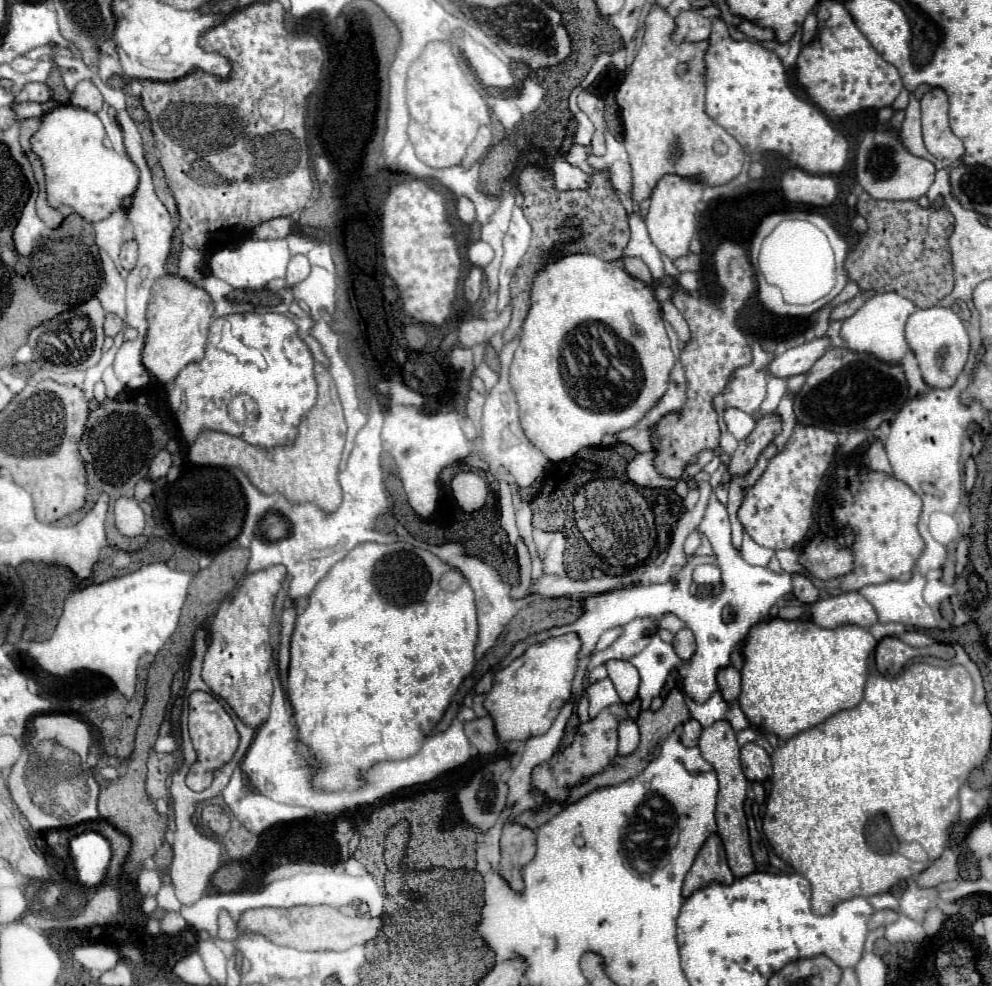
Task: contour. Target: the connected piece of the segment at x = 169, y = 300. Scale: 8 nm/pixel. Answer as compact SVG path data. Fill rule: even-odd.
M166 275L164 281L156 281L148 305L148 333L142 351L142 365L148 373L160 383L170 383L188 363L200 361L204 357L212 313L214 305L204 289L194 287L178 275Z

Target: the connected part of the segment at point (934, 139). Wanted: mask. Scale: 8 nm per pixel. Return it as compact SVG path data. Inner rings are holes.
M932 89L922 97L922 133L928 153L936 159L962 159L964 145L948 125L948 97L942 89Z

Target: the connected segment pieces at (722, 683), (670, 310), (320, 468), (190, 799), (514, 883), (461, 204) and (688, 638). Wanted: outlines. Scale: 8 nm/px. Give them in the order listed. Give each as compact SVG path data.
M732 665L720 669L716 673L716 681L718 681L718 689L722 693L722 699L726 703L738 701L738 695L740 695L740 671L738 669L734 669Z
M666 301L666 303L662 305L662 315L664 315L664 319L672 325L672 329L674 329L676 335L678 335L678 339L680 339L682 343L688 343L688 341L690 341L690 327L688 327L688 323L684 321L684 317L678 313L678 309L674 307L674 303Z
M322 363L314 365L314 373L316 373L316 383L318 383L318 403L302 421L294 445L262 449L262 447L248 445L240 437L232 437L232 435L218 433L218 431L204 431L200 433L196 443L190 447L190 461L194 465L238 467L238 469L228 469L228 471L236 477L242 489L244 501L246 501L244 521L242 521L238 537L234 539L240 547L248 547L248 543L254 539L254 531L260 519L266 513L274 512L274 507L278 505L280 497L286 497L290 503L296 503L296 505L314 503L326 513L334 513L338 505L342 503L342 489L338 483L338 465L340 465L342 449L346 441L346 423L344 423L342 405L336 395L336 387L334 387L330 373L326 371Z
M232 713L232 717L234 717L236 727L238 727L240 745L238 745L238 749L236 749L232 761L226 763L226 765L222 765L220 769L216 769L216 771L214 771L214 781L212 781L212 785L210 785L208 789L200 791L200 793L190 791L190 789L186 787L186 783L184 783L184 779L186 779L186 775L188 775L188 769L190 769L192 763L196 761L196 751L194 751L194 747L192 747L192 743L190 743L190 737L186 735L186 729L184 729L184 733L182 733L184 765L180 767L180 771L176 771L176 773L172 775L172 785L170 785L170 795L172 795L172 799L170 799L170 804L172 804L172 806L170 806L170 827L173 828L170 830L176 830L175 833L171 833L173 834L171 836L171 844L174 844L172 845L172 847L174 847L174 859L172 859L172 865L170 865L170 879L172 879L172 885L174 885L176 897L178 897L180 903L184 903L184 905L196 903L196 901L206 893L208 883L210 883L210 877L212 877L214 871L220 867L220 855L222 855L222 849L220 849L220 843L218 843L218 841L208 839L208 837L204 837L202 833L196 831L196 827L194 827L194 823L192 823L194 805L196 805L198 801L202 801L202 799L212 799L212 797L220 795L220 791L228 785L228 781L230 781L230 777L232 777L232 771L236 769L236 765L238 765L240 759L244 757L244 753L246 753L246 749L248 749L248 745L250 745L250 741L252 741L252 737L254 737L254 729L248 729L248 725L244 725L234 713Z
M506 821L500 839L500 853L502 859L498 875L508 883L510 889L522 893L524 891L522 869L534 859L536 853L536 841L532 829L518 825L516 821Z
M464 197L458 201L458 217L466 225L470 225L474 221L474 205L472 205L472 201L468 201Z
M680 629L674 637L674 651L676 655L682 659L682 661L688 661L692 655L694 655L694 649L696 649L696 643L694 643L694 635L690 629Z

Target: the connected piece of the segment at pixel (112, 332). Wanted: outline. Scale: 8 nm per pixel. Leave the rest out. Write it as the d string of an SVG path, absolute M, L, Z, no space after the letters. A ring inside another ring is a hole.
M106 315L106 321L104 321L104 333L108 337L116 337L116 333L122 329L122 319L118 315Z

